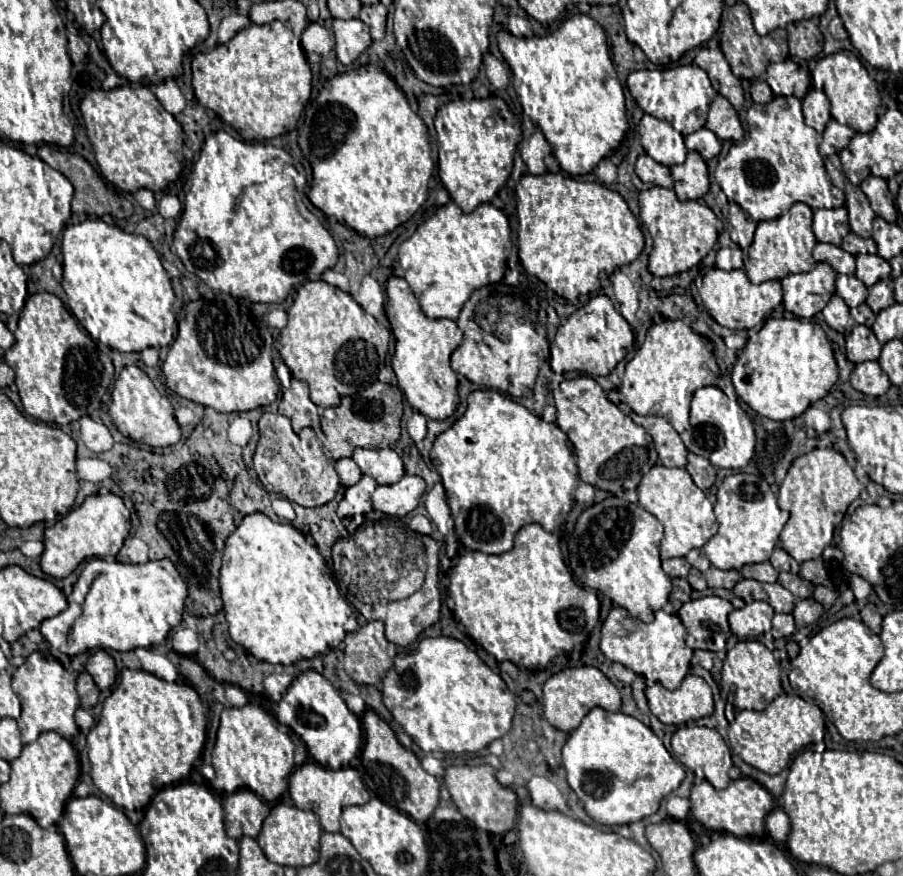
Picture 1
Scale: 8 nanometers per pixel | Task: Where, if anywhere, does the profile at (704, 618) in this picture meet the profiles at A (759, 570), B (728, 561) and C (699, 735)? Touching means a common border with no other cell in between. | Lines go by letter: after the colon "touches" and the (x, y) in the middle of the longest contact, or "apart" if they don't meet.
A: apart
B: apart
C: apart

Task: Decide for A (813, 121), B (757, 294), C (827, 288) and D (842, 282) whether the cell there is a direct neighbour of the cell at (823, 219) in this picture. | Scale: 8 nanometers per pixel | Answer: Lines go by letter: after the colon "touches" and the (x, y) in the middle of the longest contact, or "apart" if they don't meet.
A: apart
B: apart
C: apart
D: apart

